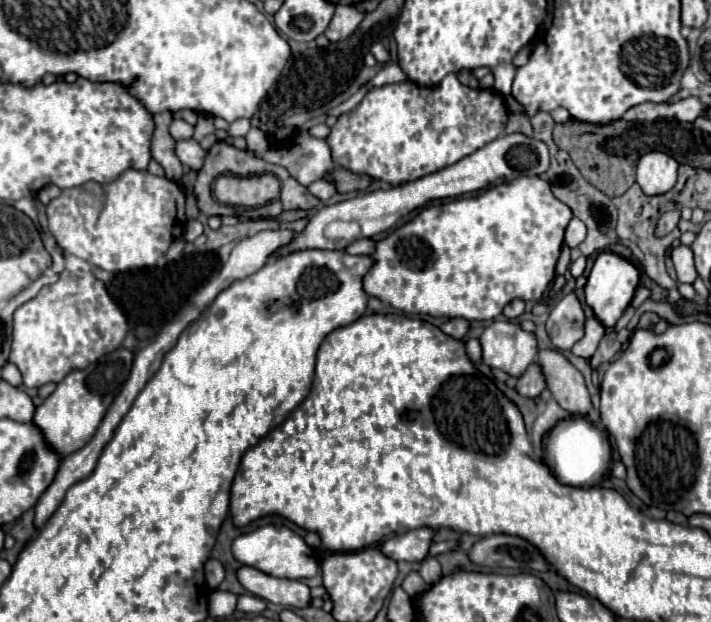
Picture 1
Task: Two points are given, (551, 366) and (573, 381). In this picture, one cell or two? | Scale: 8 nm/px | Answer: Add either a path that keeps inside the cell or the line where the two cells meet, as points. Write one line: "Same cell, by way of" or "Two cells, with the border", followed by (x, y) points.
Same cell, by way of (562, 376)

